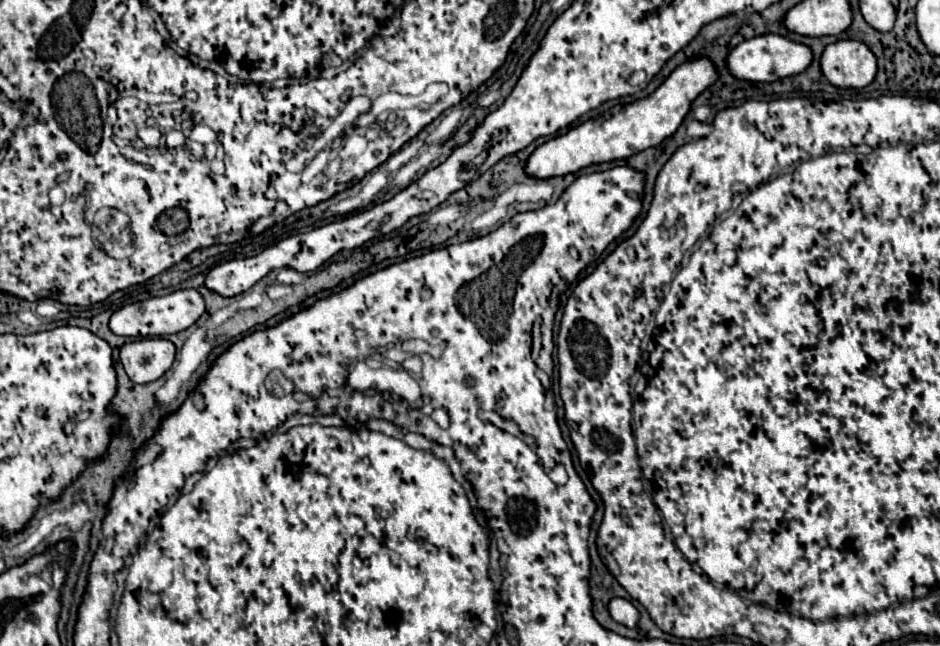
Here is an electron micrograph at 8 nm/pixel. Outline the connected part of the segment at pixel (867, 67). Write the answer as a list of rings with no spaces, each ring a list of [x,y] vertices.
[[[838,40],[828,44],[820,58],[826,80],[838,88],[864,88],[876,76],[876,56],[864,42]]]

